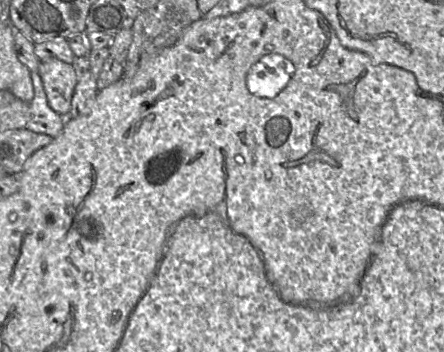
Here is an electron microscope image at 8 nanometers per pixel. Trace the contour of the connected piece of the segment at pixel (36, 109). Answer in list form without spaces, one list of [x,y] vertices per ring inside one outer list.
[[[30,73],[34,96],[30,103],[30,118],[25,129],[35,133],[47,134],[56,138],[62,132],[66,118],[56,113],[48,104],[43,82],[38,73]]]

